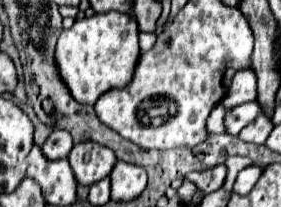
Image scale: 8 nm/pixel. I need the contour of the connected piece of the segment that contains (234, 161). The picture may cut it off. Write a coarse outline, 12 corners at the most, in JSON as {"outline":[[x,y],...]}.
{"outline":[[229,157],[227,179],[223,189],[233,187],[237,173],[249,167],[251,161],[245,157]]}

